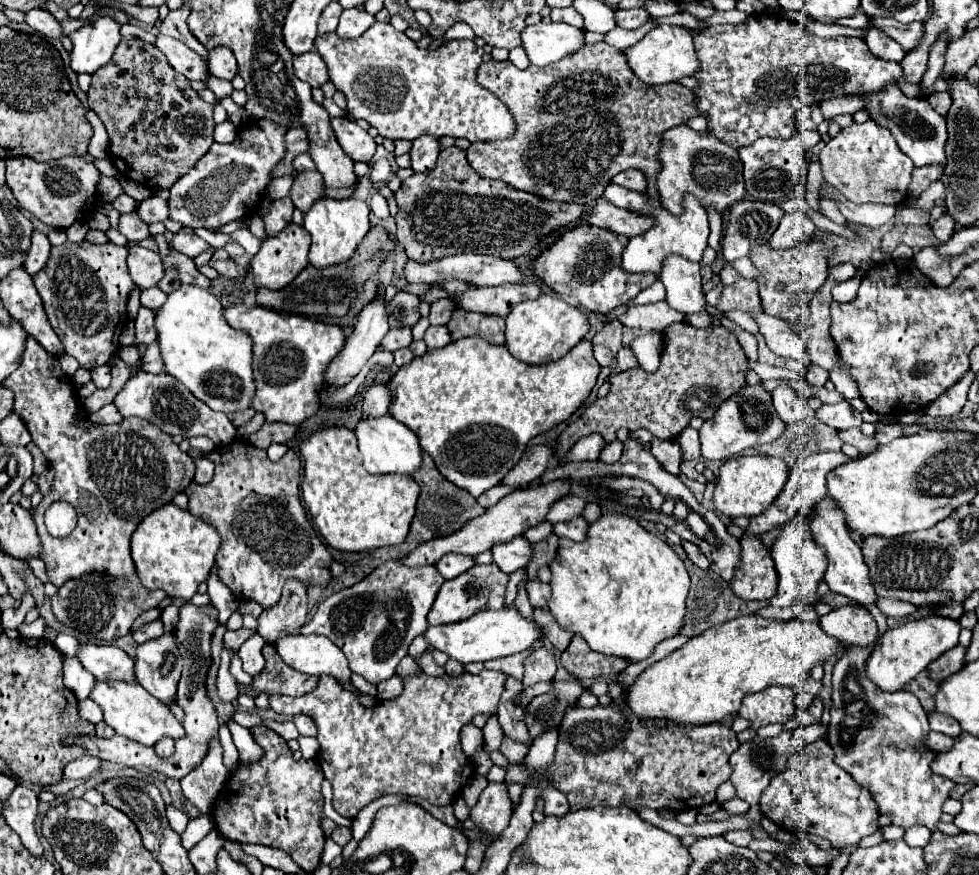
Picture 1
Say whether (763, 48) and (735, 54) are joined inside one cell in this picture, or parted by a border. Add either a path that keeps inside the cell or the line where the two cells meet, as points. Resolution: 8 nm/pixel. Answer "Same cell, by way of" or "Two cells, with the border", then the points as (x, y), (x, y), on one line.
Same cell, by way of (737, 52)

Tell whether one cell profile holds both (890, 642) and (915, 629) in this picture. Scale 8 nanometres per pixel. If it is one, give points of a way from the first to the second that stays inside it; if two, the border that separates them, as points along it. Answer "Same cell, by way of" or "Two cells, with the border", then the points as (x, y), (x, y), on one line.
Same cell, by way of (888, 639)

